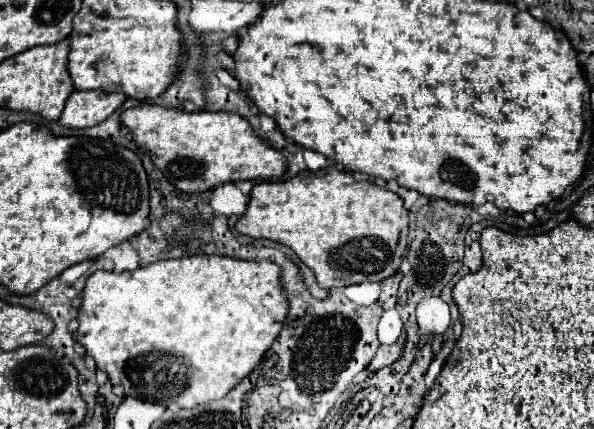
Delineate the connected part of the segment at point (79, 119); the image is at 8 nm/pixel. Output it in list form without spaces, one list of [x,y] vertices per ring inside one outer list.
[[[102,89],[74,91],[66,101],[66,109],[60,117],[60,123],[70,129],[94,127],[106,121],[124,101],[124,93],[106,93]]]

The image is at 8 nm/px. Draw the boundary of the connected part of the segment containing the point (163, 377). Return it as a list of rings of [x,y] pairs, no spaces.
[[[194,255],[194,257],[182,257],[172,261],[156,261],[146,267],[138,267],[134,271],[94,271],[84,287],[82,293],[82,305],[78,313],[78,335],[76,339],[86,347],[86,353],[94,357],[96,367],[100,371],[106,371],[112,385],[120,385],[128,397],[136,397],[142,401],[156,401],[160,405],[176,403],[178,407],[196,407],[204,405],[214,399],[222,399],[232,387],[236,387],[244,377],[248,377],[258,363],[264,359],[266,351],[276,341],[284,319],[288,315],[288,299],[284,295],[282,283],[280,283],[280,267],[272,261],[244,261],[234,257],[222,257],[222,255]]]

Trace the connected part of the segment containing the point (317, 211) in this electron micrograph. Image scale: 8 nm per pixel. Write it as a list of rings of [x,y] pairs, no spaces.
[[[330,167],[316,173],[302,171],[286,181],[254,185],[248,211],[240,217],[236,229],[248,237],[272,239],[290,247],[298,259],[314,271],[320,287],[334,289],[392,277],[402,263],[402,253],[408,243],[408,223],[408,209],[404,209],[404,203],[396,193],[370,181],[356,181],[350,173]]]

